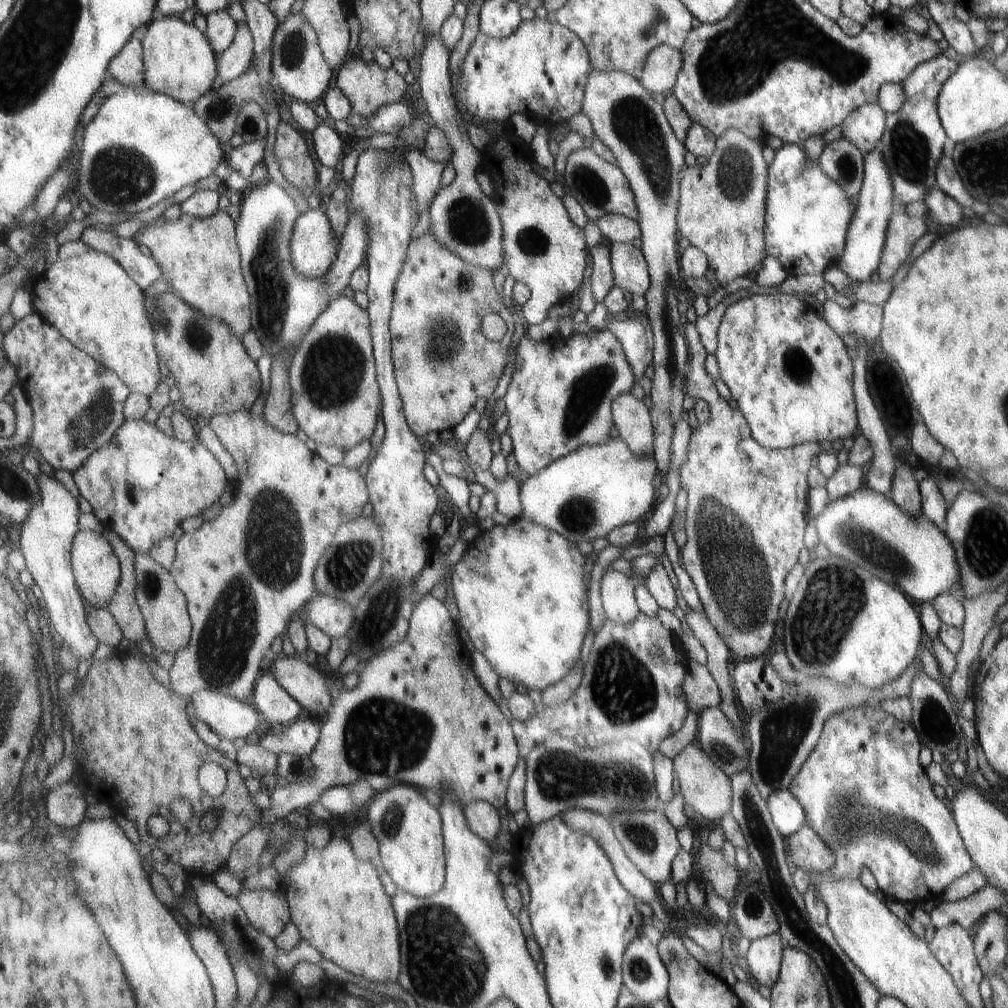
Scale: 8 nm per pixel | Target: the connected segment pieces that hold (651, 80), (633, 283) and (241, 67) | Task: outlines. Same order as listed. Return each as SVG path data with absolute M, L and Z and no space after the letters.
M662 45L647 56L647 63L639 82L652 94L674 91L682 69L682 52L671 46Z
M613 243L610 247L615 284L623 292L645 296L651 288L651 276L642 250L631 243Z
M246 22L239 24L234 44L231 44L231 48L219 58L218 74L221 84L235 80L249 70L255 55L254 49L254 40L249 26Z

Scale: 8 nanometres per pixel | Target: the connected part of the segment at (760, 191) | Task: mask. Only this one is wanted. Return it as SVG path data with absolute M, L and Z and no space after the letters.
M729 130L716 138L714 152L704 167L690 166L683 174L682 188L679 188L678 234L689 240L692 247L699 248L721 284L730 283L738 277L752 276L759 269L759 264L763 264L766 256L762 233L767 168L761 158L759 144L737 130Z

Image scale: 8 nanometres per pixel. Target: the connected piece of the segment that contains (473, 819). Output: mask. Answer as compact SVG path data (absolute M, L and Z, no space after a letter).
M476 801L464 807L470 828L474 830L475 835L481 837L485 842L497 841L497 836L503 828L501 816L497 811L493 804L483 801Z

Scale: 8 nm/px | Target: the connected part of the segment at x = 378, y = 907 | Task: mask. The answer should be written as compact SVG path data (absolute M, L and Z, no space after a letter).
M334 839L327 848L317 850L307 846L307 856L297 868L289 870L289 876L283 879L286 901L289 902L292 923L301 932L302 938L313 944L324 958L353 975L363 976L377 984L399 981L402 968L402 953L398 920L375 864L357 860L349 840Z

